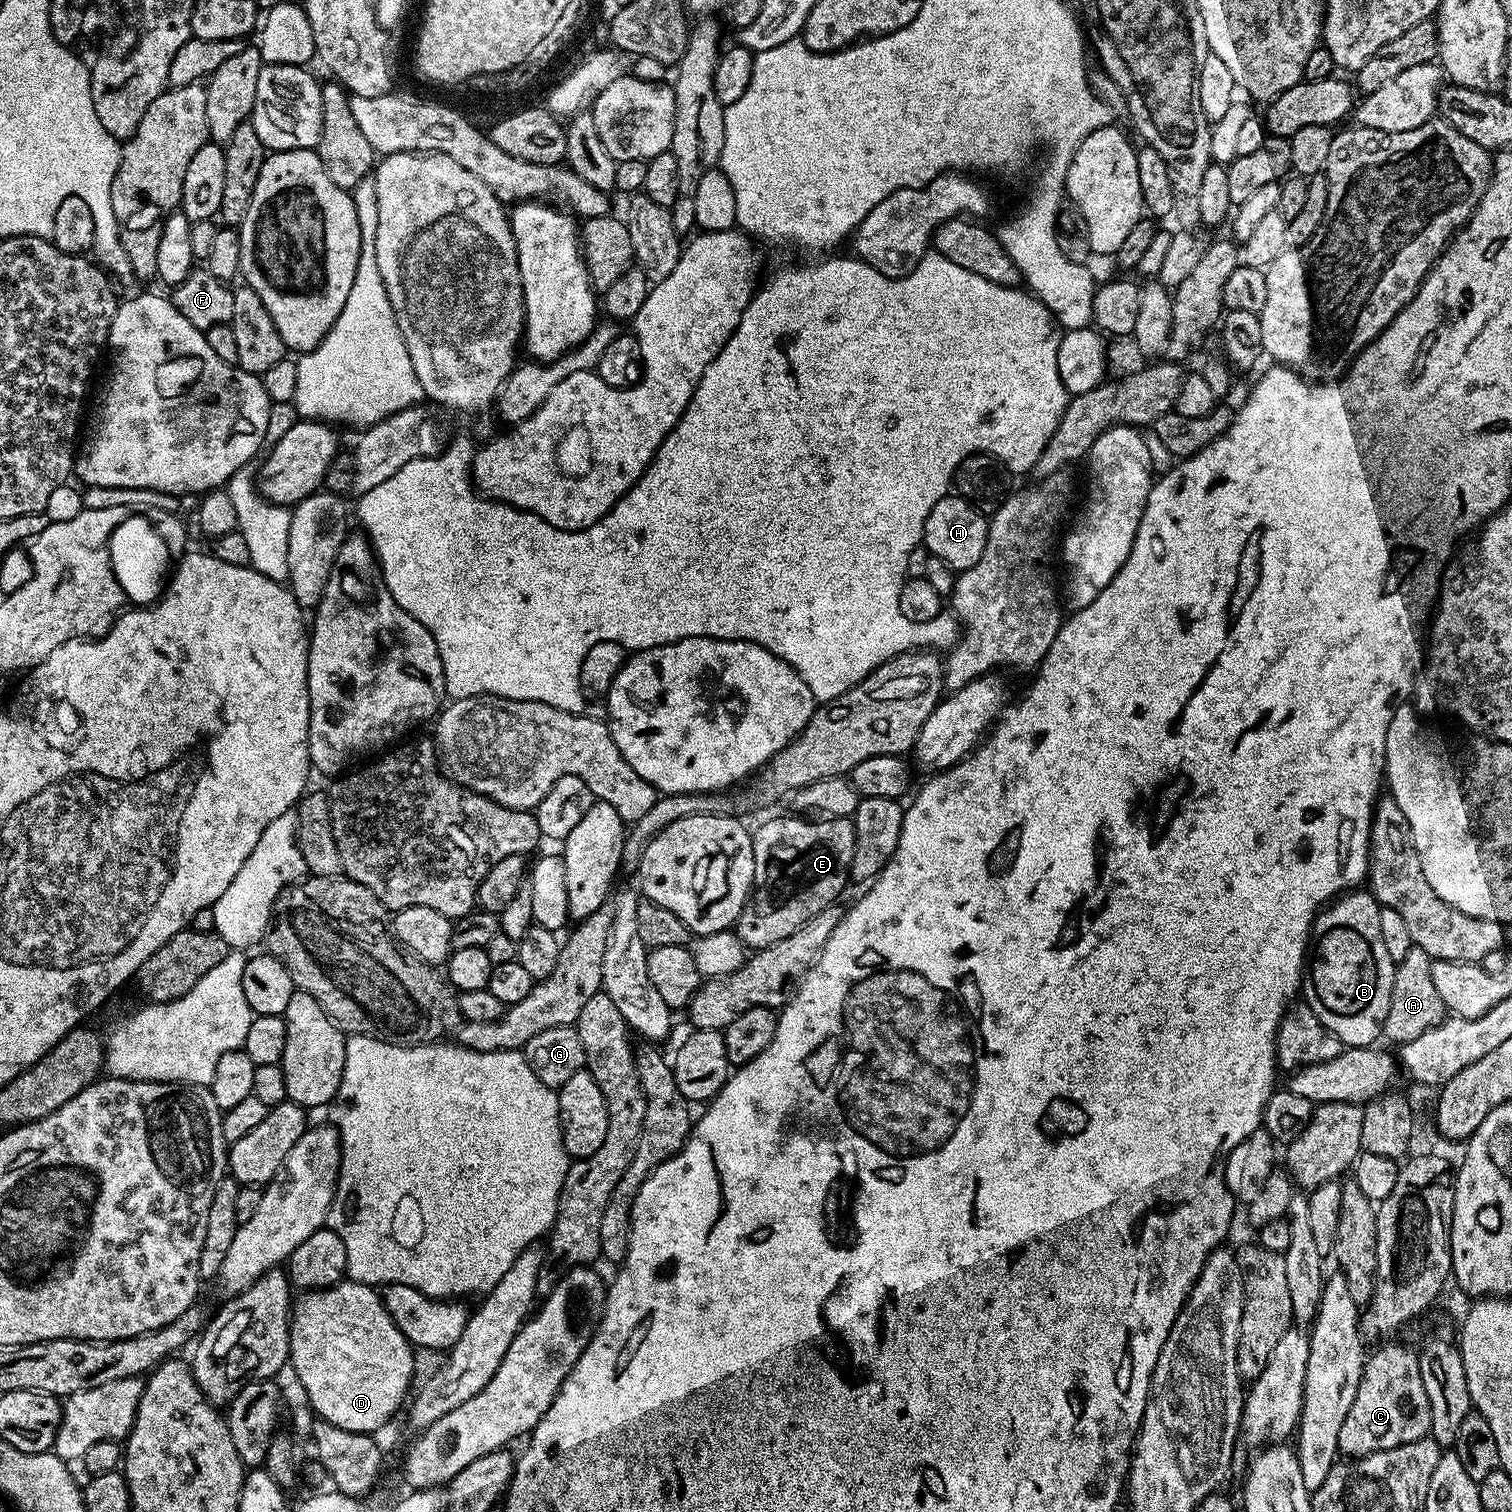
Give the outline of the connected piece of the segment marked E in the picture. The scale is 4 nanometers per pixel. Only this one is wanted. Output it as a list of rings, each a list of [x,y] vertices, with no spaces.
[[[796,814],[776,816],[765,824],[760,824],[752,832],[752,853],[754,854],[754,878],[752,891],[744,904],[740,917],[736,919],[734,931],[745,949],[759,950],[790,938],[814,914],[826,910],[841,898],[840,891],[849,887],[848,871],[850,858],[854,858],[854,826],[846,816],[829,816],[827,818],[801,818]]]

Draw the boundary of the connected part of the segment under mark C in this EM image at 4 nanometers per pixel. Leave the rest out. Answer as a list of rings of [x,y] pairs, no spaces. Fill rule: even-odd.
[[[1388,1344],[1380,1348],[1376,1353],[1369,1355],[1364,1361],[1364,1373],[1358,1382],[1358,1394],[1354,1394],[1354,1406],[1350,1406],[1350,1414],[1346,1414],[1346,1422],[1342,1422],[1342,1430],[1338,1430],[1338,1446],[1345,1457],[1355,1458],[1358,1456],[1369,1456],[1382,1450],[1390,1450],[1398,1446],[1406,1446],[1410,1442],[1418,1442],[1423,1436],[1430,1433],[1430,1402],[1426,1399],[1426,1386],[1422,1386],[1422,1370],[1419,1359],[1414,1358],[1414,1352],[1403,1348],[1400,1344]]]

